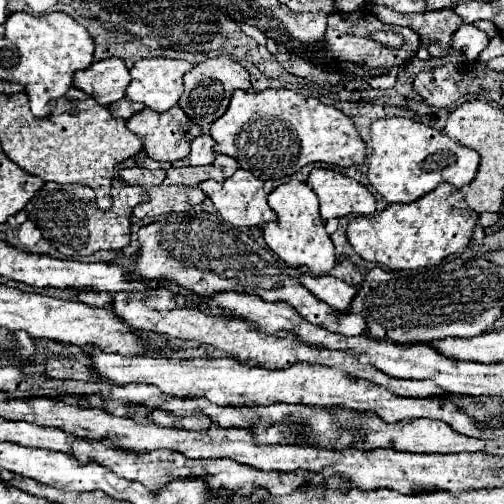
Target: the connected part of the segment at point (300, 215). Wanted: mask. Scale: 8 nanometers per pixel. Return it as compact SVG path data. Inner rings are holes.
M289 180L285 184L279 184L269 194L269 206L277 214L277 220L267 222L263 228L263 238L267 246L291 268L307 266L313 274L327 274L335 264L335 248L329 234L325 232L325 220L319 214L315 192L305 182Z

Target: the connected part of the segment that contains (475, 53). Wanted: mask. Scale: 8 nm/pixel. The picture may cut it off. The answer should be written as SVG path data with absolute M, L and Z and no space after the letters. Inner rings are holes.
M461 24L451 36L451 52L461 54L465 60L479 60L479 54L487 48L489 36L477 30L473 24Z

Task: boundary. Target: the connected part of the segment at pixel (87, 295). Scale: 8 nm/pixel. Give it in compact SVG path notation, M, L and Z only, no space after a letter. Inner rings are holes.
M81 292L79 294L79 302L91 304L91 306L107 306L111 304L113 296L109 292Z

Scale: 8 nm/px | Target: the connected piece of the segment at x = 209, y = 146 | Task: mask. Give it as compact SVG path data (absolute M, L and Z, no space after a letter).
M201 134L201 136L193 138L193 140L191 140L191 152L189 152L189 156L187 156L189 164L191 164L191 166L211 164L213 158L215 158L213 144L215 144L215 140L213 140L209 134Z

